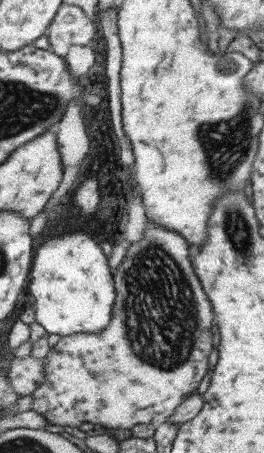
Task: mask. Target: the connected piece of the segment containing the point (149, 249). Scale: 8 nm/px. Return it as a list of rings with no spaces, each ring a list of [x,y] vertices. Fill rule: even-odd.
[[[150,221],[145,225],[143,233],[144,237],[136,243],[132,243],[126,251],[124,261],[120,263],[120,267],[114,271],[114,287],[118,289],[118,297],[112,309],[112,321],[106,327],[106,331],[100,333],[81,333],[69,336],[61,336],[57,344],[51,347],[48,355],[45,357],[44,381],[33,391],[33,401],[31,409],[42,413],[47,419],[47,423],[52,425],[60,425],[60,427],[78,427],[82,423],[94,423],[94,425],[102,425],[108,432],[112,433],[117,429],[132,429],[136,425],[160,425],[169,419],[176,411],[176,408],[185,401],[190,394],[194,393],[200,385],[200,381],[204,379],[204,375],[208,372],[208,357],[212,351],[212,305],[210,300],[204,293],[202,284],[195,274],[195,268],[190,262],[188,243],[182,238],[177,231],[172,231]],[[158,335],[162,335],[162,345],[156,345]]]

